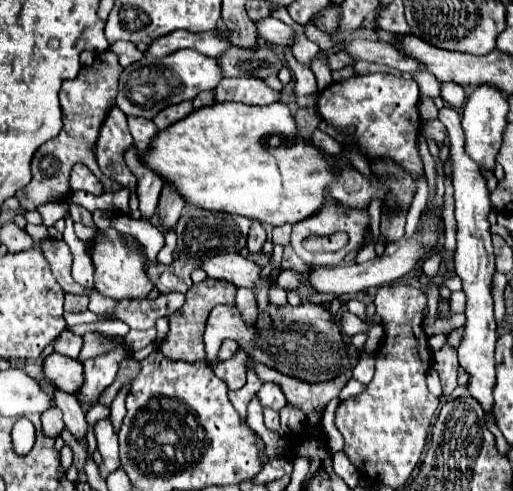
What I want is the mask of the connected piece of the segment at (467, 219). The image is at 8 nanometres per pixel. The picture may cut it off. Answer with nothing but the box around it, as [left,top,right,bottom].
[438,107,496,411]

